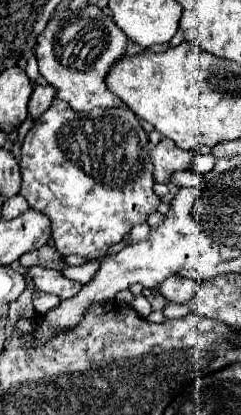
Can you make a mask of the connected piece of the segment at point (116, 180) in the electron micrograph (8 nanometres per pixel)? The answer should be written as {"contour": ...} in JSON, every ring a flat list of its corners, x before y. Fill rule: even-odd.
{"contour":[[54,99,54,103,50,105,48,111,44,111,34,127,28,131,28,135,24,137,22,141,22,159,20,159,20,171,22,171,22,187,20,187,20,195,30,203,32,209,38,209,42,213,46,213,52,221,52,239,56,243,56,249,58,253,62,255,80,255,80,257,86,257,90,261,96,261,96,259,102,259,106,255,106,251,120,243,124,239,124,235,130,233,130,229,134,225,140,225,140,223,146,223,148,217,152,213,158,211,158,205,160,205,160,197,154,193,154,165,150,161,150,143,148,143,148,135,146,131,140,127,140,119,128,109,128,107,118,107,118,109,92,109,90,113,74,113,64,101,58,101]]}

